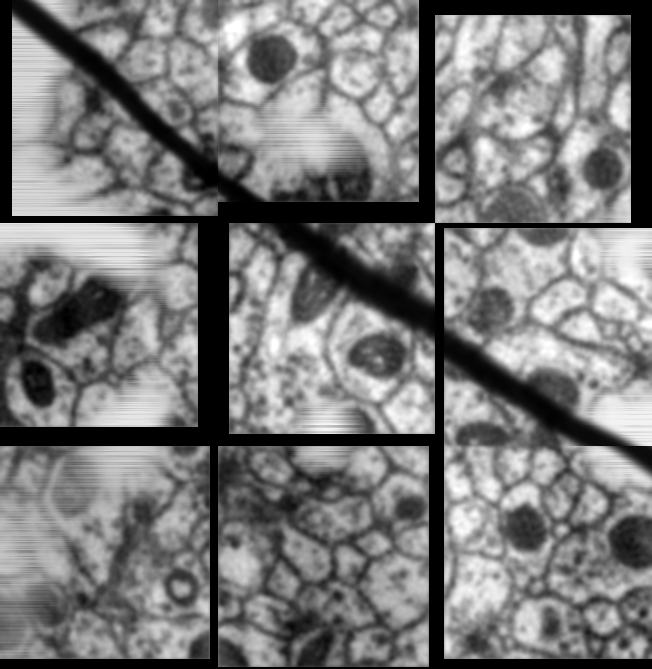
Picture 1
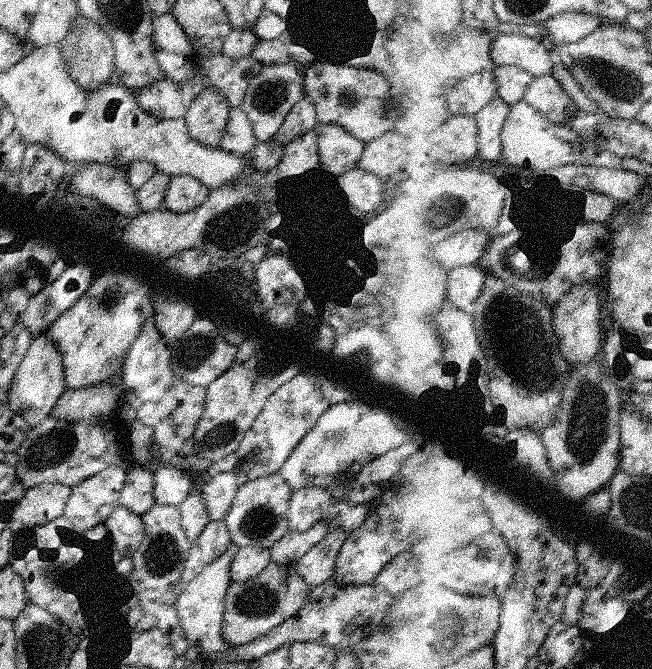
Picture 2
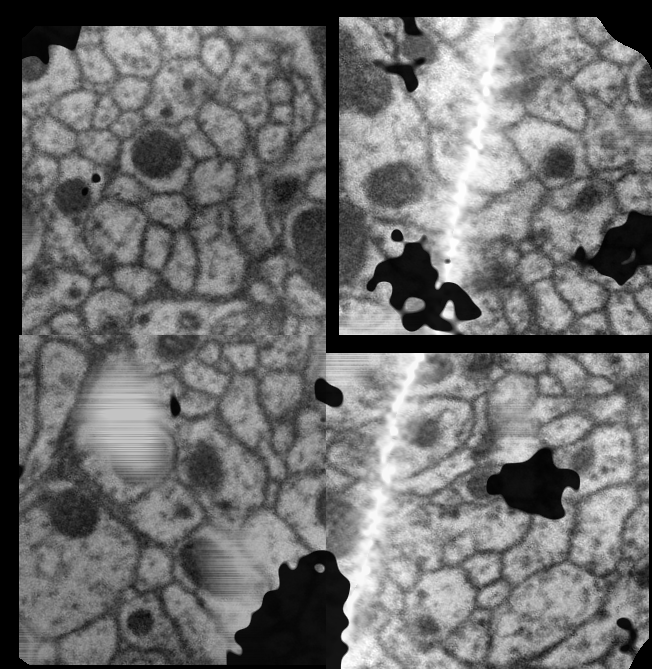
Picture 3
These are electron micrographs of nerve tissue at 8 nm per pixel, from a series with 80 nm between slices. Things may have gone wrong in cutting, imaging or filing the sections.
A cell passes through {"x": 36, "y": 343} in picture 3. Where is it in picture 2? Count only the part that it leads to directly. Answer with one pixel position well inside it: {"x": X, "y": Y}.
{"x": 545, "y": 94}

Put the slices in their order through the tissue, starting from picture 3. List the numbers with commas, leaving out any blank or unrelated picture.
3, 2, 1

